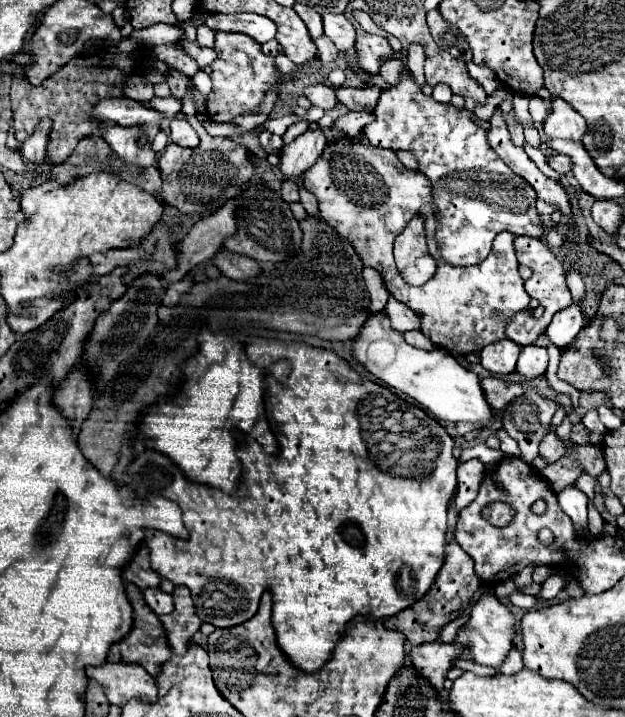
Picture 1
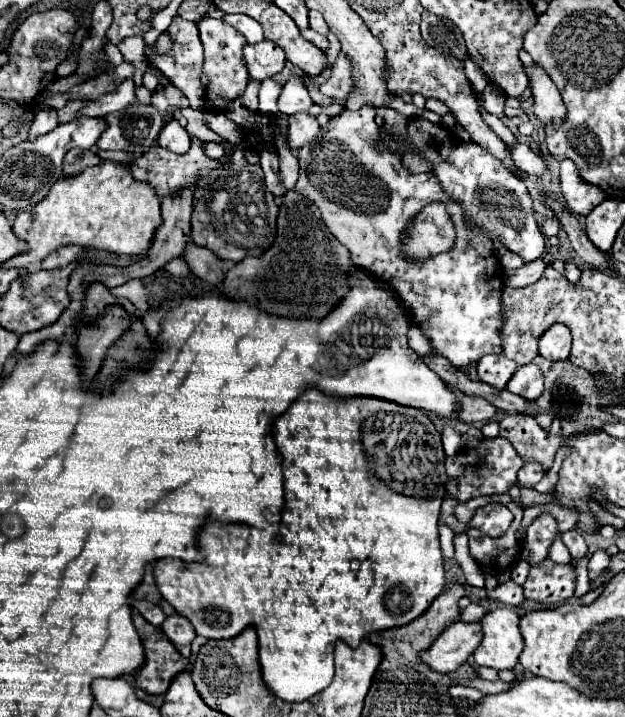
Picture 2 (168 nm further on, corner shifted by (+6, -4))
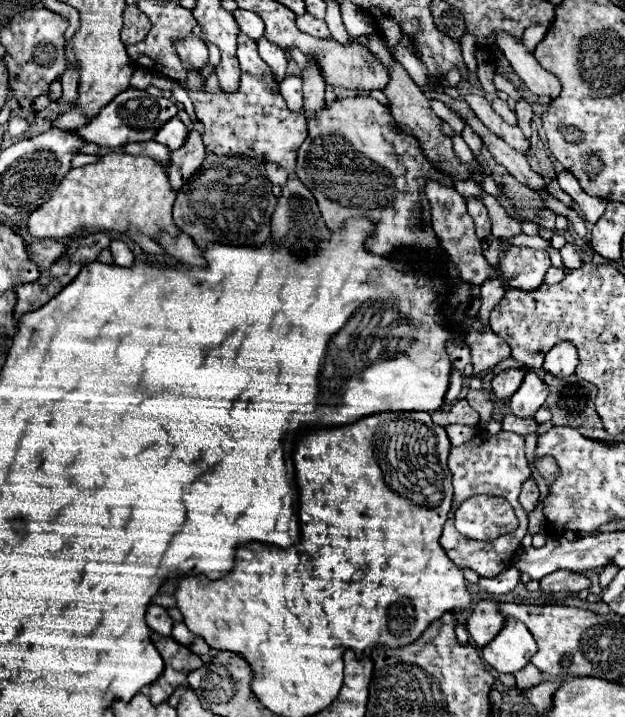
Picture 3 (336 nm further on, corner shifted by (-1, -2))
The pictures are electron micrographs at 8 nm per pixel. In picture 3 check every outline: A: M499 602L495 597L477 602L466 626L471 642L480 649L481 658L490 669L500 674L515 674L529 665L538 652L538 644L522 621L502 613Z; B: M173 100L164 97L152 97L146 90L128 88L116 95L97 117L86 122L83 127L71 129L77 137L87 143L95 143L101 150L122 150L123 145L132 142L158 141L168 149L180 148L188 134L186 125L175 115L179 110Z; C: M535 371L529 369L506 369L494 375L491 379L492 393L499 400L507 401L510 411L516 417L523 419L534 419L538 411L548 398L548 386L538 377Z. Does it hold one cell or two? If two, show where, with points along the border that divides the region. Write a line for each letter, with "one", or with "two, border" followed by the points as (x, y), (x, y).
A: two, border (507, 616), (497, 635), (480, 649)
B: two, border (174, 116), (155, 133), (154, 139)
C: two, border (526, 369), (523, 381), (508, 401)

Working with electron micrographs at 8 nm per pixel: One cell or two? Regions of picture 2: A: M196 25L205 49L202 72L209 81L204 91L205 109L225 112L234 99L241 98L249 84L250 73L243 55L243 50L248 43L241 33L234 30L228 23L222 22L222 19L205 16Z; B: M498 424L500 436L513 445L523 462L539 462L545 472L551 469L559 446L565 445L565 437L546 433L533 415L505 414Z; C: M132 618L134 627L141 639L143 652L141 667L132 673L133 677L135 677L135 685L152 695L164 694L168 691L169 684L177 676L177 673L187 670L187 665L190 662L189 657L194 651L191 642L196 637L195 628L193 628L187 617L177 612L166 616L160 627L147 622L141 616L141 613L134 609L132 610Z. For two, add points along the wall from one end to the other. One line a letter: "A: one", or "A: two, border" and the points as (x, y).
A: one
B: one
C: two, border (160, 627), (175, 648), (188, 658)

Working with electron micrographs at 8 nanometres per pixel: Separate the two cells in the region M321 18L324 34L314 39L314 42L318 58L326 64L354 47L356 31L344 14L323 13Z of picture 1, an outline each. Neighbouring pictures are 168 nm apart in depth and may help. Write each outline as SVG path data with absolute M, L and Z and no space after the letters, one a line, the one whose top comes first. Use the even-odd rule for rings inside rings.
M323 13L321 18L325 36L331 39L340 54L346 54L354 47L356 31L344 14Z
M325 34L314 39L315 45L318 49L318 58L324 63L333 62L340 54L339 50L336 50L335 44L331 42L331 39L327 38Z

